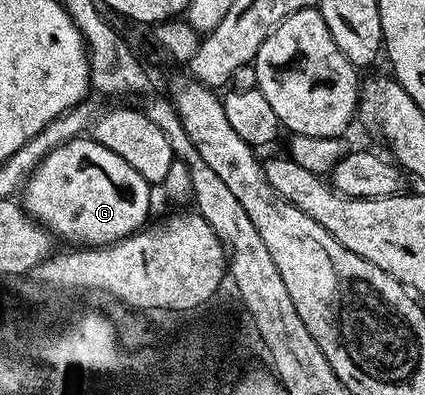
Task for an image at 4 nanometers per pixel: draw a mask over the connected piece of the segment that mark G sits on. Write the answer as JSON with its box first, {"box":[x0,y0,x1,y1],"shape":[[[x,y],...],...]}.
{"box":[22,136,152,248],"shape":[[[81,136],[54,148],[40,161],[23,188],[22,205],[35,222],[57,239],[65,238],[80,248],[95,248],[120,242],[149,221],[152,190],[122,156],[102,148],[91,136]]]}

